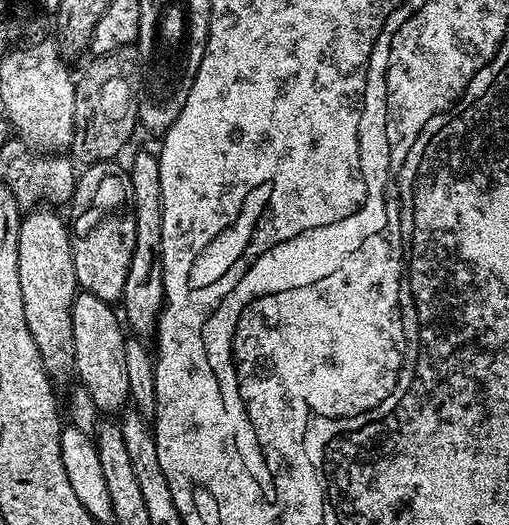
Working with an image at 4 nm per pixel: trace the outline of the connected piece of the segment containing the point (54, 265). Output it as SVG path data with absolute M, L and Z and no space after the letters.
M40 206L29 211L21 219L18 238L18 283L22 285L22 307L26 309L26 326L30 326L30 334L34 334L34 343L38 345L38 354L42 354L42 362L49 377L59 382L67 372L76 367L72 307L78 285L74 274L70 228L66 220L64 224L63 218L56 212L59 211L48 206Z

